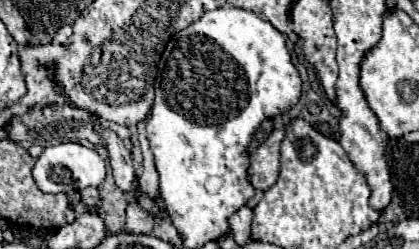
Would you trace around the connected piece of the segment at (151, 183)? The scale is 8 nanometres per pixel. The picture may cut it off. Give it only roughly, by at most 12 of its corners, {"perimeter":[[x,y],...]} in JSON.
{"perimeter":[[146,120],[138,122],[138,138],[144,154],[144,172],[138,188],[146,196],[158,192],[158,172],[154,168],[150,142],[146,138]]}

